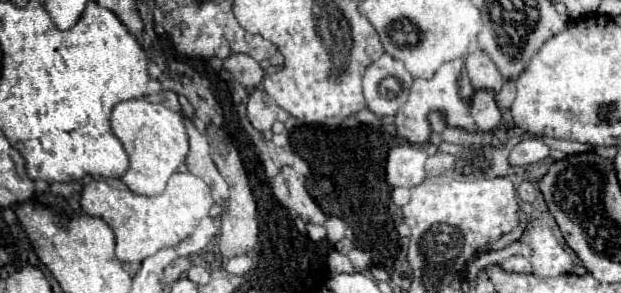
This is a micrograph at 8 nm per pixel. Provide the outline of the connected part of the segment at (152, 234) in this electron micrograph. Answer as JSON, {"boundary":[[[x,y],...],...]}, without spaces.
{"boundary":[[[186,158],[178,166],[178,170],[170,176],[166,190],[162,194],[158,194],[158,196],[140,196],[140,194],[134,194],[128,186],[122,190],[114,188],[114,186],[110,186],[108,179],[88,180],[84,184],[84,188],[82,188],[82,194],[80,194],[82,212],[88,214],[88,216],[102,218],[114,230],[114,236],[116,236],[116,258],[120,262],[142,262],[144,258],[154,256],[162,248],[176,246],[178,242],[182,242],[184,238],[188,238],[196,230],[200,220],[208,216],[212,204],[214,202],[212,202],[212,196],[210,196],[210,188],[206,186],[204,180],[200,180],[194,174],[190,174],[190,170],[186,166]]]}

